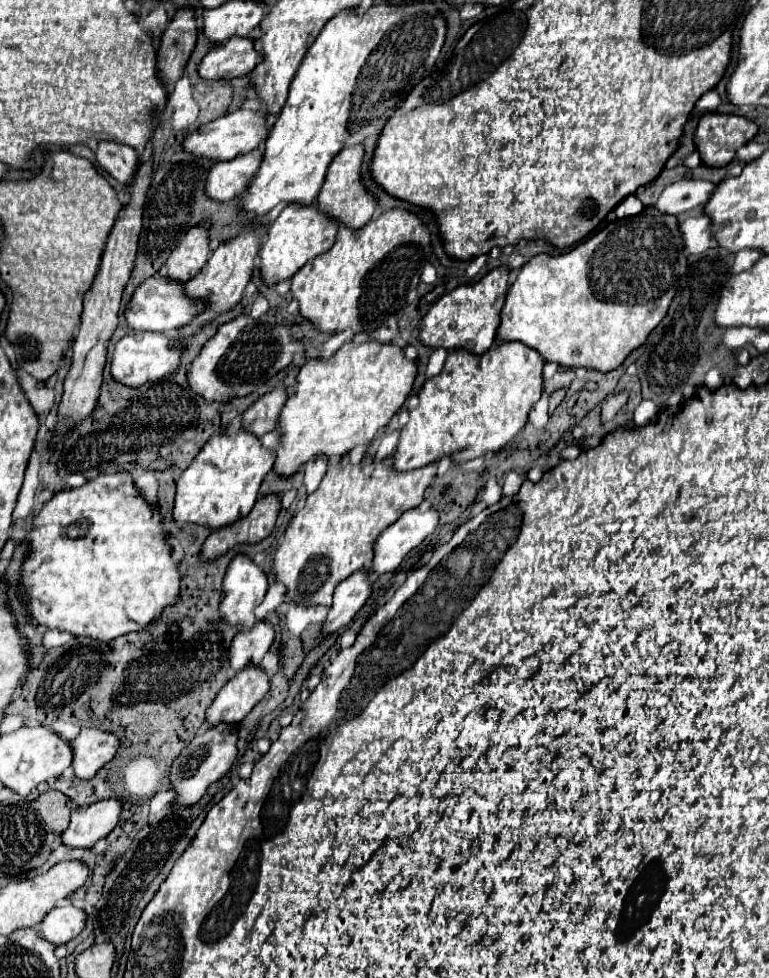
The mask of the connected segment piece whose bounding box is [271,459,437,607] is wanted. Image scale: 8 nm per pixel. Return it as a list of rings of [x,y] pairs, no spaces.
[[[369,459],[365,467],[343,465],[341,461],[333,463],[327,469],[317,491],[307,495],[305,507],[301,511],[297,511],[297,515],[293,517],[293,521],[287,527],[285,537],[273,557],[271,571],[275,575],[275,581],[285,585],[291,603],[299,603],[305,607],[309,607],[309,605],[331,607],[335,585],[341,583],[343,579],[347,579],[357,569],[371,565],[373,545],[375,545],[377,537],[381,535],[381,531],[387,529],[389,525],[393,525],[407,509],[421,505],[425,489],[433,481],[435,471],[437,471],[437,463],[431,463],[431,465],[415,469],[415,471],[405,471],[405,473],[393,471],[391,459],[385,459],[381,463],[375,463],[373,459]]]

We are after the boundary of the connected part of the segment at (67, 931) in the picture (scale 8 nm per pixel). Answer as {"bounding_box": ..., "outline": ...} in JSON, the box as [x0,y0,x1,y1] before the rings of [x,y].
{"bounding_box":[37,903,85,945],"outline":[[[63,903],[43,917],[37,931],[49,943],[65,945],[67,941],[77,937],[83,931],[83,927],[85,927],[85,911],[71,903]]]}

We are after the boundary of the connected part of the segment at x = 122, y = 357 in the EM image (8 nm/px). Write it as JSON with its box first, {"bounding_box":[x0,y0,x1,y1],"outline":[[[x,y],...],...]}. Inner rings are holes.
{"bounding_box":[111,333,185,387],"outline":[[[127,333],[113,349],[111,377],[117,383],[129,385],[129,387],[139,387],[147,381],[161,379],[165,373],[173,373],[173,369],[177,369],[181,353],[185,349],[173,349],[173,345],[169,345],[169,341],[173,341],[173,337],[167,337],[163,333]]]}

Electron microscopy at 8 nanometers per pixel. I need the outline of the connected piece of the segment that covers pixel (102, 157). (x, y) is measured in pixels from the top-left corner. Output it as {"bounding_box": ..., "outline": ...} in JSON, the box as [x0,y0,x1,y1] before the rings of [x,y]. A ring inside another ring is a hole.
{"bounding_box":[95,141,139,183],"outline":[[[99,141],[95,157],[99,167],[121,183],[129,183],[133,179],[133,173],[139,163],[137,151],[117,141]]]}

